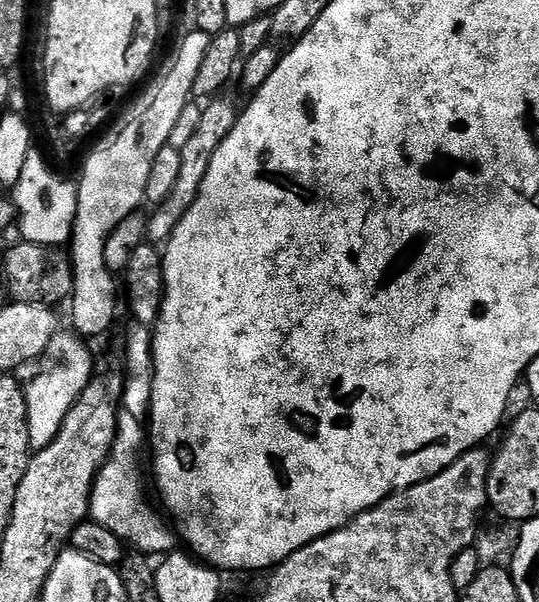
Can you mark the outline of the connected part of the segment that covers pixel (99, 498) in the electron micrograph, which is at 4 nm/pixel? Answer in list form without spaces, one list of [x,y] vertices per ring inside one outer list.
[[[122,410],[118,414],[117,435],[110,449],[110,458],[102,465],[94,490],[92,518],[107,527],[124,544],[132,547],[138,554],[158,557],[171,553],[177,544],[176,532],[165,523],[166,518],[149,503],[143,485],[141,463],[147,451],[147,433],[142,422],[131,412]]]

